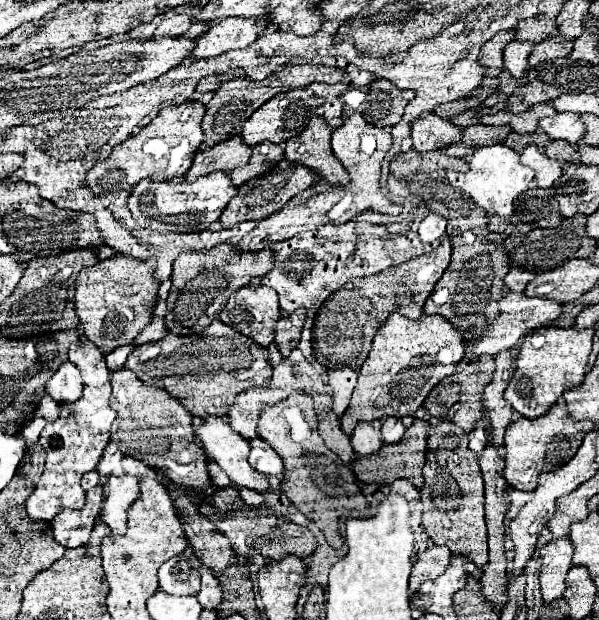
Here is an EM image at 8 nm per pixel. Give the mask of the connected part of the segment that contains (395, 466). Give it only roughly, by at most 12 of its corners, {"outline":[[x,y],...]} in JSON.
{"outline":[[414,419],[398,443],[354,455],[362,483],[422,485],[428,429]]}

